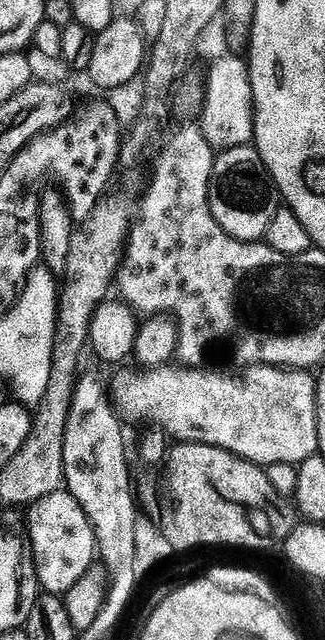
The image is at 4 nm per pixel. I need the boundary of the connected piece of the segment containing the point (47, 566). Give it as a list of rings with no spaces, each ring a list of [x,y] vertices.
[[[57,492],[45,497],[33,507],[34,523],[30,526],[32,566],[41,589],[47,595],[65,596],[82,577],[92,570],[99,553],[94,526],[69,492]]]

